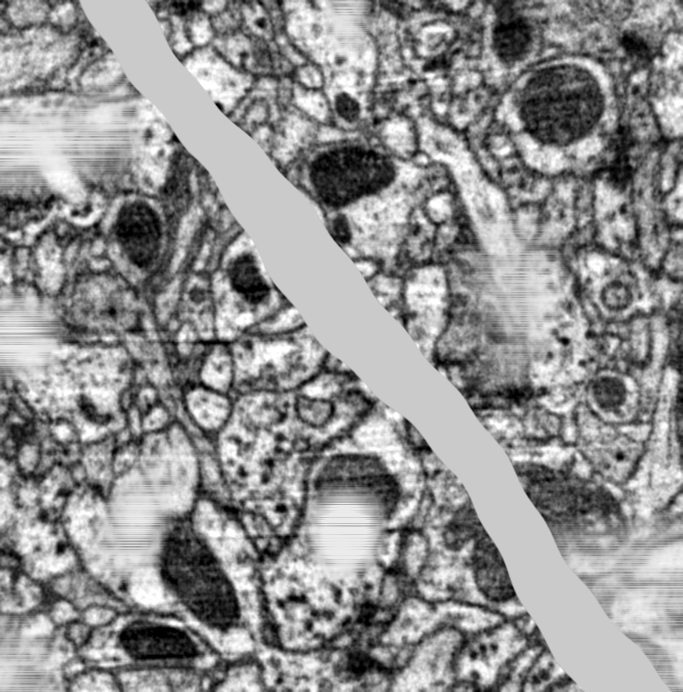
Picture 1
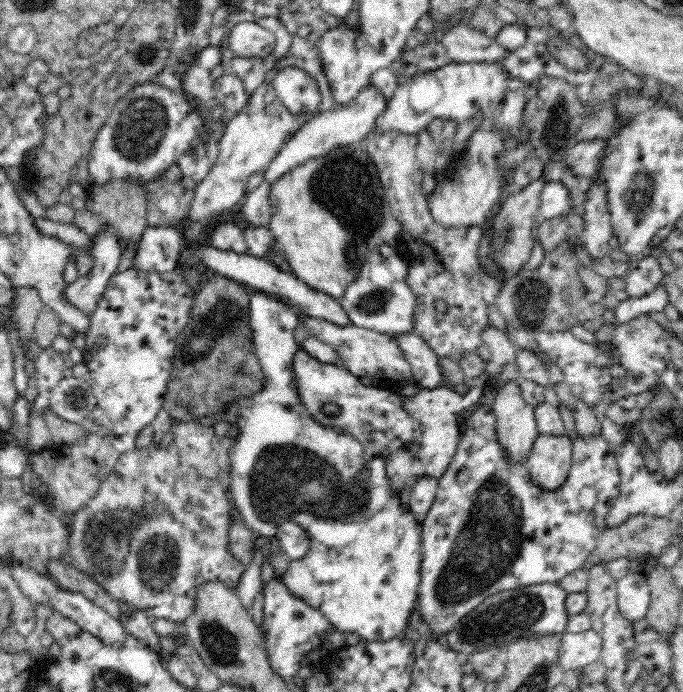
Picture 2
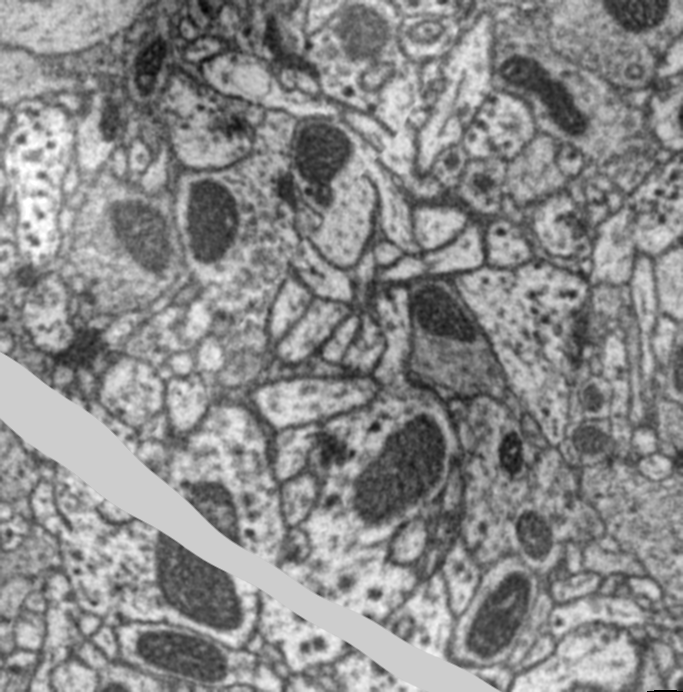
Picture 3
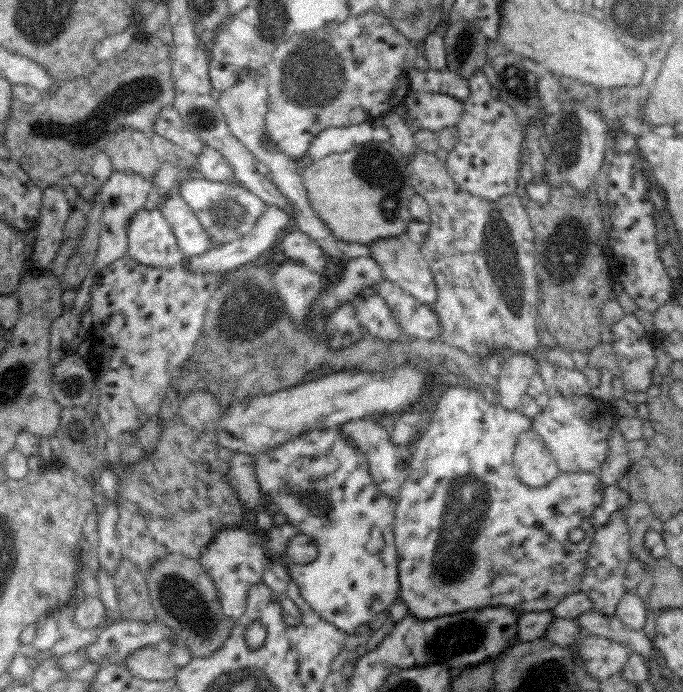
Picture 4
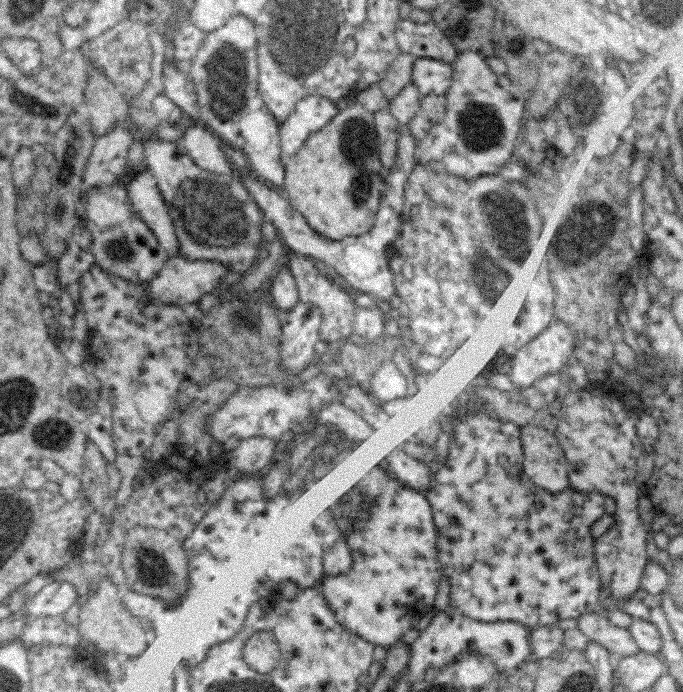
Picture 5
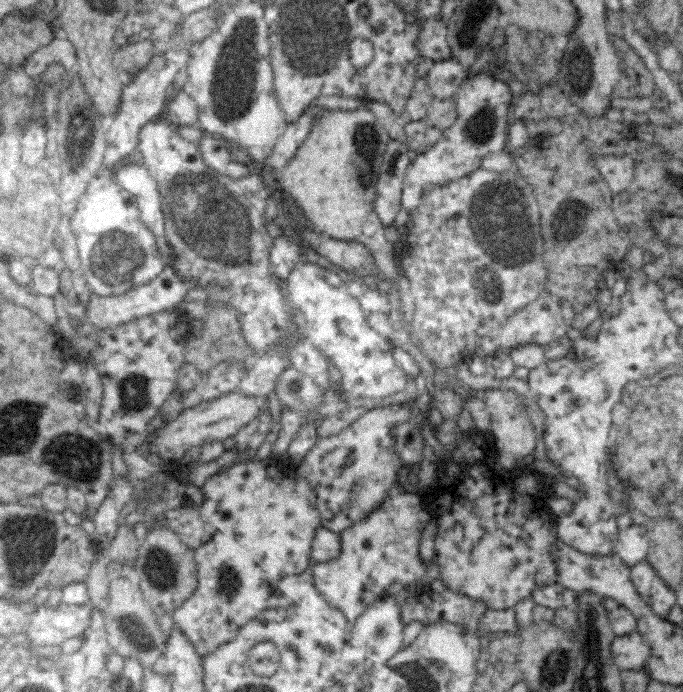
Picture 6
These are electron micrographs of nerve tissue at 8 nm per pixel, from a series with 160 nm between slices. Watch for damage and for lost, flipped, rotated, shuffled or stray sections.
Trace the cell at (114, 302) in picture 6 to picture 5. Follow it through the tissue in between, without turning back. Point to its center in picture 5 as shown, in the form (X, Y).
(184, 282)

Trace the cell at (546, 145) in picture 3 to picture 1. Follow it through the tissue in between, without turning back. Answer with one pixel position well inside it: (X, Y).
(557, 216)

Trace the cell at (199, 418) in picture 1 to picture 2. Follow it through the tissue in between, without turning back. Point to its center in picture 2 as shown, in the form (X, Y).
(434, 407)

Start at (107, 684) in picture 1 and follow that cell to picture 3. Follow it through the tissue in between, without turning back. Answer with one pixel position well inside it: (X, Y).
(73, 682)

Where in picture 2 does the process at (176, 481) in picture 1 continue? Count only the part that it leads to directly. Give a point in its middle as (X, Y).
(517, 429)

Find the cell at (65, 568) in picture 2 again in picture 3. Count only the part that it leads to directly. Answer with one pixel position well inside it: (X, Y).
(593, 560)

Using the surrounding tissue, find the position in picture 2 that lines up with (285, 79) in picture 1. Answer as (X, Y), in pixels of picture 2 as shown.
(405, 80)

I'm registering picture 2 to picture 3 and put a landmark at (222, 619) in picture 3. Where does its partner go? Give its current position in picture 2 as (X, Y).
(456, 588)

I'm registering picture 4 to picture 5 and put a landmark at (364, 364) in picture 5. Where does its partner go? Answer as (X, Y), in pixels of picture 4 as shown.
(378, 361)

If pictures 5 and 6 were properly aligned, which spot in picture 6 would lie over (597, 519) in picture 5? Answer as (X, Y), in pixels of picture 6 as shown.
(569, 496)

